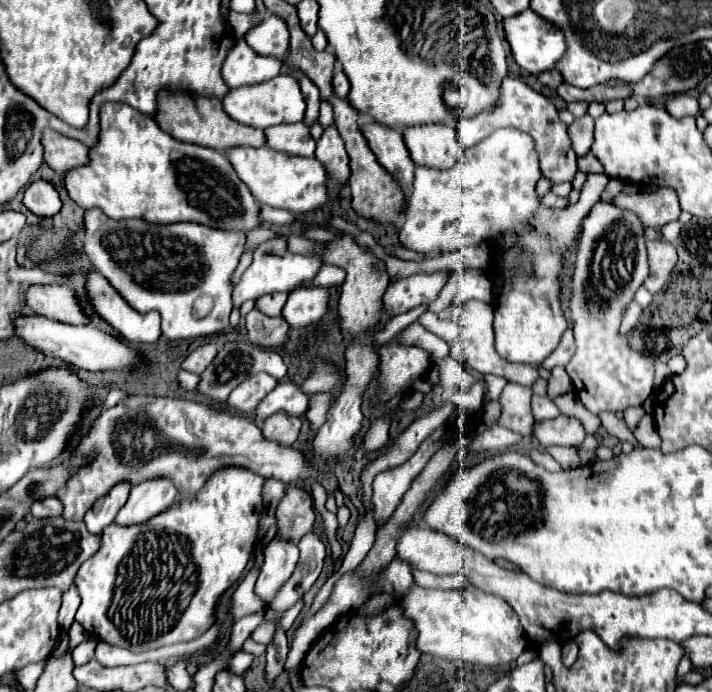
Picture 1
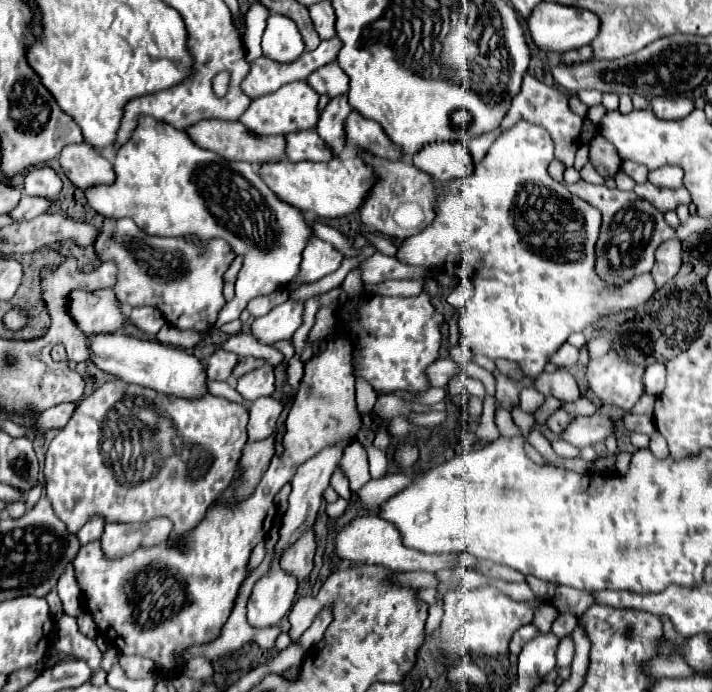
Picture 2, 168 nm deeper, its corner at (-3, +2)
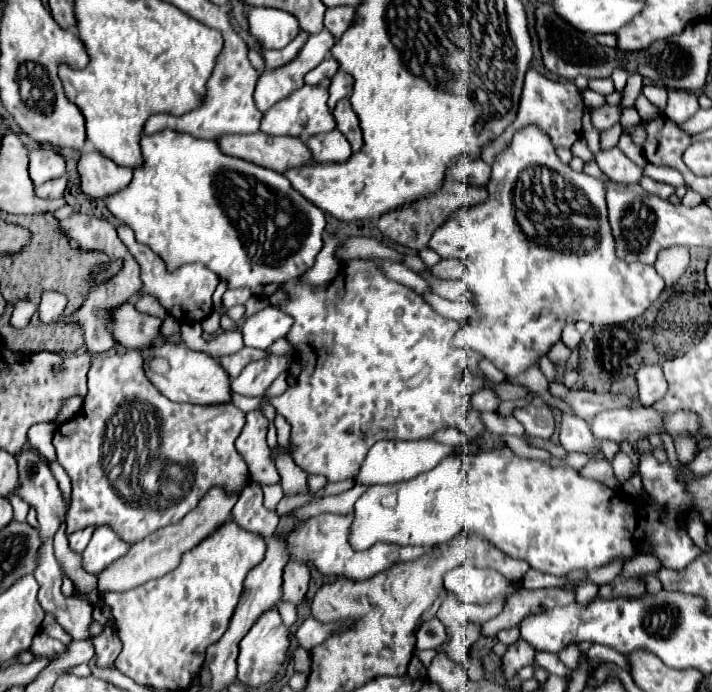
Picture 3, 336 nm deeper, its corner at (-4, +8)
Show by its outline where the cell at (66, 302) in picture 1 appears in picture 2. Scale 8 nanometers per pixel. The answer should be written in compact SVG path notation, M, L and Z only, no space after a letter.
M95 290L95 292L71 292L73 320L87 334L113 334L125 330L129 322L127 310L115 298L113 290Z

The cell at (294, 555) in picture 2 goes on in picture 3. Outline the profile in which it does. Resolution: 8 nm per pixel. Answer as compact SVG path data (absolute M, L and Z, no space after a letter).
M290 560L284 568L284 602L300 604L308 592L308 582L310 582L310 570L304 562Z

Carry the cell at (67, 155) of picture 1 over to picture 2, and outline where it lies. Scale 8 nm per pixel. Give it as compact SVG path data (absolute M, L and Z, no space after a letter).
M87 142L65 146L59 160L67 178L81 190L115 182L113 164Z

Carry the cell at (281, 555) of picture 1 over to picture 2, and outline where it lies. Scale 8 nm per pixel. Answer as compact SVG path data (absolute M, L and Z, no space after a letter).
M281 568L271 570L257 580L247 604L247 620L253 628L269 628L291 610L295 602L297 582L283 574Z

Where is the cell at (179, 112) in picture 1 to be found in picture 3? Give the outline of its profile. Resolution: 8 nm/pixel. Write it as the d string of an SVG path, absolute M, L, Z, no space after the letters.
M264 132L226 134L218 136L216 142L228 156L236 156L276 172L284 172L286 168L302 166L312 160L304 140L294 136L268 136Z

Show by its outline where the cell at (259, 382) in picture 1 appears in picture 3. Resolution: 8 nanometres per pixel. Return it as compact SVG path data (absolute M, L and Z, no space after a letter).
M268 356L262 360L256 360L248 364L238 378L232 380L232 390L242 396L262 396L266 394L268 386L274 382L274 378L288 368L292 362L290 356Z

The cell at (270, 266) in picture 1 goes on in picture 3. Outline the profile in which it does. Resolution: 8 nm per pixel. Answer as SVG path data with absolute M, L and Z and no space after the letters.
M170 128L160 130L152 136L142 136L140 150L142 150L142 166L134 168L134 178L124 190L120 190L120 192L106 198L106 206L120 222L128 224L134 230L138 242L150 246L156 254L160 254L166 260L168 268L178 268L184 262L200 262L200 264L208 266L210 270L214 270L218 276L226 278L230 288L248 286L256 296L270 296L278 288L282 288L288 280L298 278L300 274L304 274L314 264L314 258L320 252L322 244L324 244L324 238L322 238L324 236L324 226L326 226L324 212L320 208L316 208L312 202L308 202L300 192L292 190L292 184L280 172L274 172L274 170L262 168L262 166L254 166L254 164L250 164L246 160L240 160L240 158L226 156L218 150L218 144L214 140L194 138L190 134L176 132L176 130L170 130Z

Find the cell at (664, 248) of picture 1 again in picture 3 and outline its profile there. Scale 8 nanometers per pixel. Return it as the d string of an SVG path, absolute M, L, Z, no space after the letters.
M672 246L660 252L654 268L656 272L664 278L666 286L672 286L686 270L690 258L688 258L688 248L684 246Z

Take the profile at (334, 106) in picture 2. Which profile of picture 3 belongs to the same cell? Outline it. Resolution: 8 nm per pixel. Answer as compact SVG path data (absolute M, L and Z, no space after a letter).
M338 70L338 74L332 78L332 84L330 84L330 88L328 88L328 92L330 92L328 108L330 108L330 112L334 110L334 106L336 106L336 102L338 102L340 98L344 98L344 96L348 96L348 94L352 92L352 84L354 84L352 76L346 74L344 70Z

